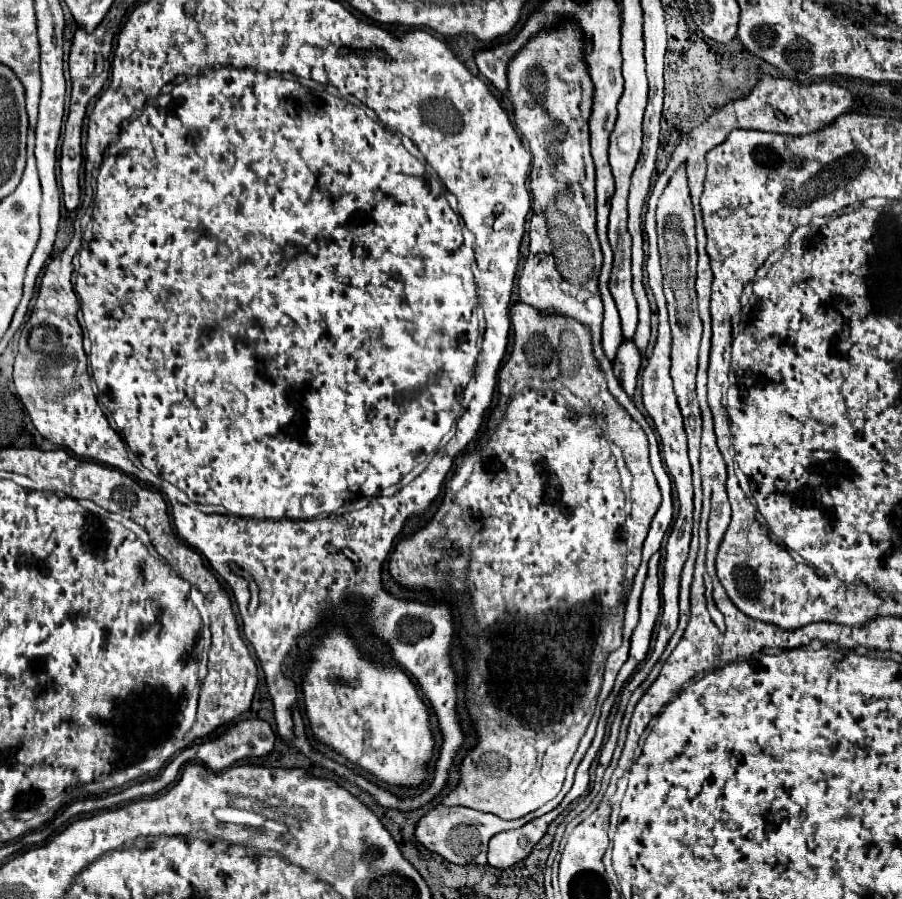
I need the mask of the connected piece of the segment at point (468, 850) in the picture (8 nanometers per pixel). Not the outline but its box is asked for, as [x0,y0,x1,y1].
[415,805,539,865]

